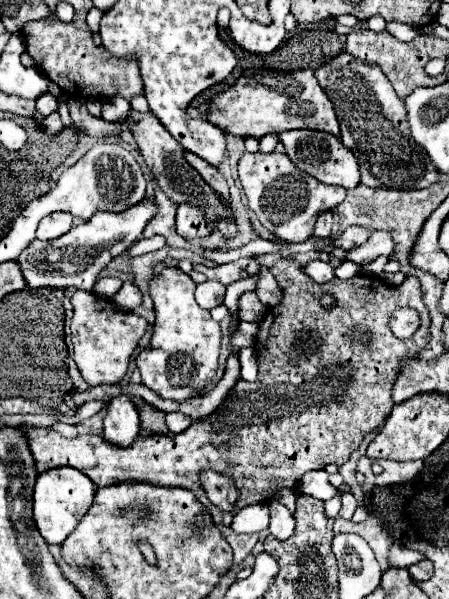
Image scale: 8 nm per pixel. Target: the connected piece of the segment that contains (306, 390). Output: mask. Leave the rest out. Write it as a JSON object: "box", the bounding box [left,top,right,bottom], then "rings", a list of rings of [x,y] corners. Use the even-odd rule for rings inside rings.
{"box":[24,260,430,524],"rings":[[[280,260],[270,268],[270,272],[284,290],[284,298],[278,306],[266,312],[260,324],[254,344],[258,356],[256,382],[238,380],[222,408],[208,420],[192,424],[188,430],[174,436],[140,436],[132,448],[112,448],[112,444],[100,436],[64,438],[50,428],[24,428],[24,432],[28,432],[32,454],[36,454],[38,472],[72,466],[84,472],[98,488],[128,480],[190,488],[196,484],[200,470],[218,470],[234,480],[236,488],[240,488],[240,496],[232,512],[212,512],[212,516],[216,524],[232,524],[232,518],[244,506],[268,502],[280,488],[296,488],[298,480],[306,472],[322,470],[326,464],[342,466],[360,446],[362,438],[380,426],[394,408],[392,386],[400,376],[402,360],[418,356],[418,352],[428,344],[430,312],[422,302],[422,284],[416,276],[406,276],[400,286],[390,286],[376,276],[354,276],[350,280],[332,278],[326,284],[318,284],[308,278],[294,260]],[[324,294],[332,294],[336,298],[332,308],[324,308],[320,304]],[[398,308],[414,308],[420,314],[420,328],[408,340],[400,340],[390,332],[390,318]]]}

